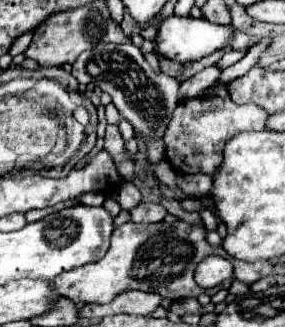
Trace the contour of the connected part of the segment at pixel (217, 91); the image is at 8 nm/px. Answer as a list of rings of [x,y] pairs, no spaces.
[[[216,86],[204,98],[182,100],[170,120],[170,130],[166,132],[166,158],[174,170],[182,174],[214,174],[222,162],[222,148],[226,140],[240,132],[264,130],[268,112],[256,108],[254,104],[234,104],[228,96],[226,86]]]

